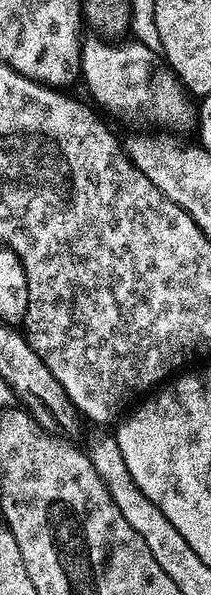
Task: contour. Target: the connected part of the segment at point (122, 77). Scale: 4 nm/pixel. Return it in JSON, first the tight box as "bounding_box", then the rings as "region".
{"bounding_box":[80,39,195,131],"region":[[[86,39],[82,43],[80,71],[82,75],[86,75],[86,85],[100,104],[107,105],[118,113],[139,113],[158,125],[167,125],[170,128],[167,130],[170,131],[186,129],[193,121],[195,124],[195,106],[194,109],[190,106],[191,98],[174,70],[155,53],[138,41],[122,41],[119,45],[109,45],[106,41]]]}

